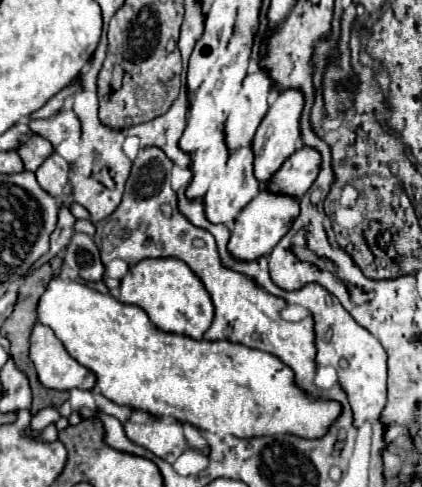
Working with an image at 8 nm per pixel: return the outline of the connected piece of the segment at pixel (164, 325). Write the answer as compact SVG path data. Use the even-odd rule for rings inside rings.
M143 259L129 269L121 279L121 303L137 305L145 309L149 319L157 329L165 333L185 335L191 339L203 339L203 333L213 321L213 305L209 293L203 289L203 283L191 269L179 259Z

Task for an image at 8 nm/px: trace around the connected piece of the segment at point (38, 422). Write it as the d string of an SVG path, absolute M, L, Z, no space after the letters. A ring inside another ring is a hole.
M41 409L33 419L31 419L31 437L39 437L41 435L41 431L47 427L47 425L51 425L51 423L55 423L59 419L59 413L57 413L57 409Z

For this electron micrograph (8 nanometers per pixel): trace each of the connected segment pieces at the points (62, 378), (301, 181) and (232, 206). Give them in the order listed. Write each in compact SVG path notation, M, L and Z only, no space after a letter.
M37 323L31 331L29 345L29 357L43 387L57 391L93 389L95 375L65 351L63 343L49 327Z
M301 147L271 177L267 187L273 193L301 199L313 185L319 173L319 165L321 165L321 155L311 147Z
M249 147L237 149L229 155L227 167L221 175L217 175L217 179L213 181L211 189L207 191L203 205L205 205L205 217L211 223L231 223L235 221L235 217L239 215L239 211L259 193L259 181L253 175L253 151Z

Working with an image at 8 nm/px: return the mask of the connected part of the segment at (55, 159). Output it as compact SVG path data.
M51 153L43 161L43 165L35 171L35 177L49 195L59 197L59 195L63 195L63 189L69 181L69 169L71 169L71 165L59 153Z

